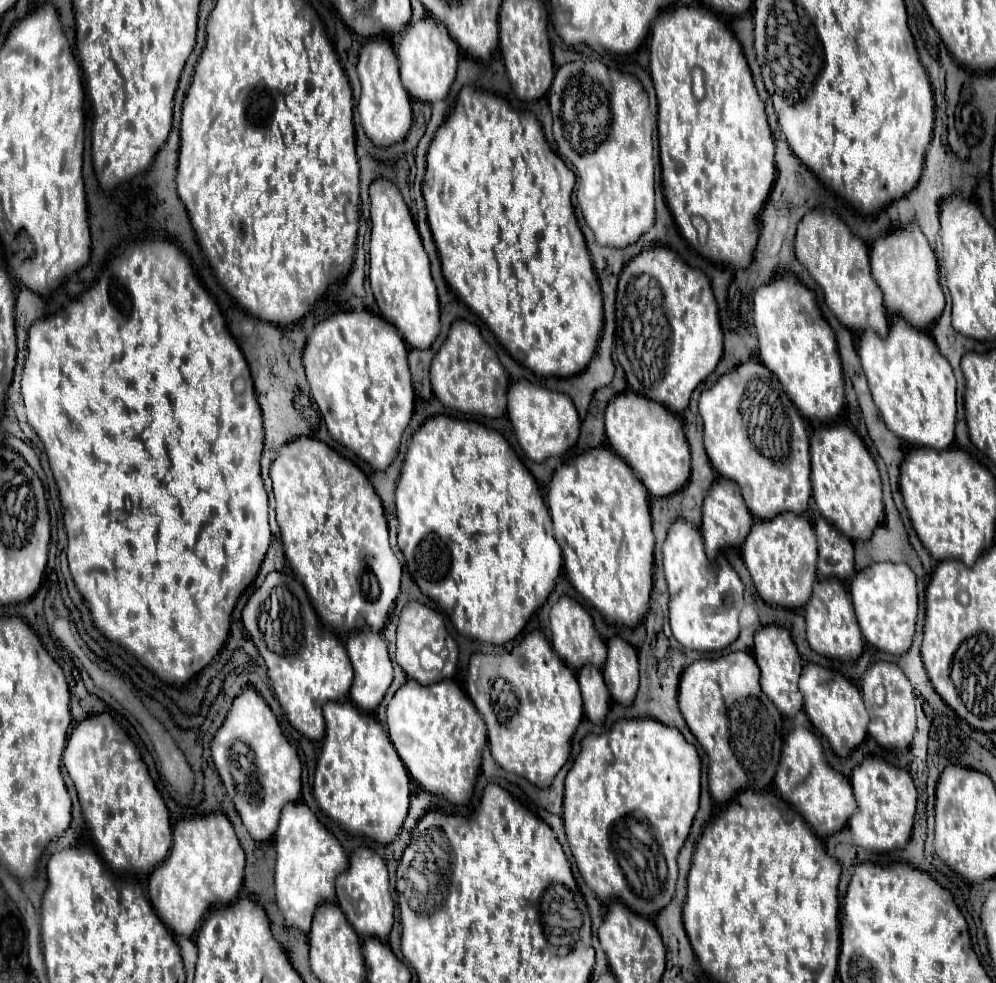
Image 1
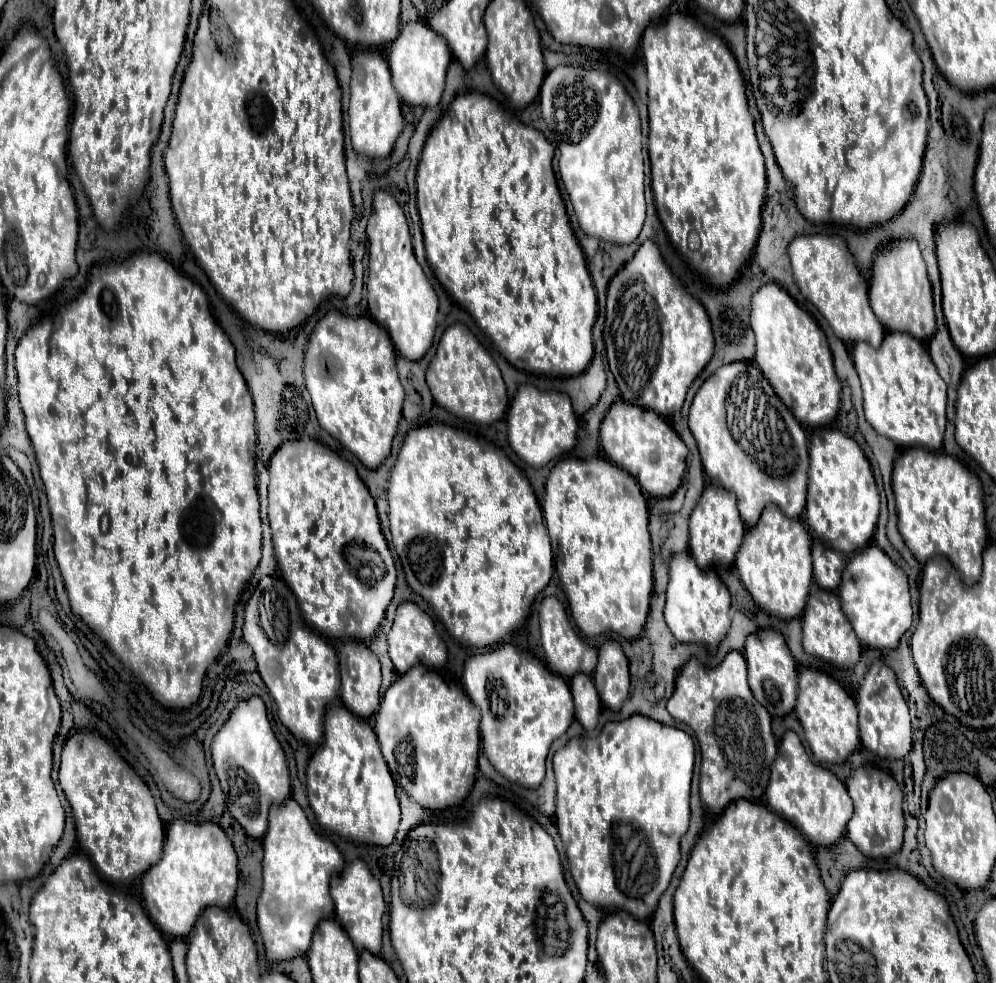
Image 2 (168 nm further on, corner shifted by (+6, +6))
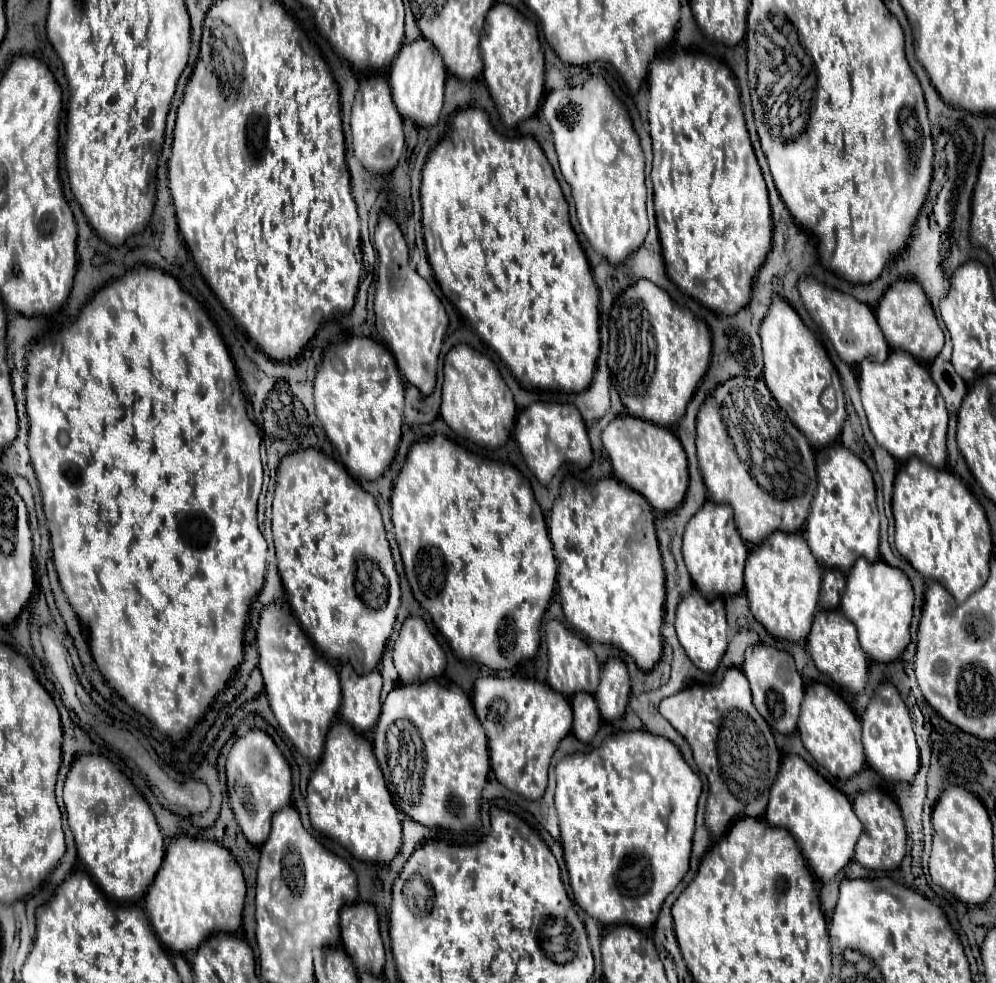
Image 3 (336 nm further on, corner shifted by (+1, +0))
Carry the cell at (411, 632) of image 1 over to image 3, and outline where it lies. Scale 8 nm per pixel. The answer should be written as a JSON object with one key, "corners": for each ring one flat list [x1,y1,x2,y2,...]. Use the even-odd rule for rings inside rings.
{"corners":[[408,616,392,648,392,658,402,684,440,678,446,670,446,656,426,622,420,616]]}

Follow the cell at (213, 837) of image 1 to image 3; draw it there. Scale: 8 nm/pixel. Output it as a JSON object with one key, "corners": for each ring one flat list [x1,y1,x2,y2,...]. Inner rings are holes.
{"corners":[[186,834,174,838,148,890,146,912,160,942,180,954,196,950,212,932,236,932,242,924,246,882,242,868,216,840,198,840]]}

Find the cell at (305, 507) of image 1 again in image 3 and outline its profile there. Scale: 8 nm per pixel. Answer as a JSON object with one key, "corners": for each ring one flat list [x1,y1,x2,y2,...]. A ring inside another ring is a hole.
{"corners":[[300,450,282,458,272,502,272,534,278,572,302,630,330,660,350,660,358,674,374,670,392,634,400,604,400,584,376,500,320,450]]}

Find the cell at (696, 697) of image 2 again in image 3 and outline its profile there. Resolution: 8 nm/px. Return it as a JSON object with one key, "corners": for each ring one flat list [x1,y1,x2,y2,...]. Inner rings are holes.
{"corners":[[732,666,726,670,722,682,718,686,694,684,686,690,680,690,674,696,668,696,660,702,660,714,688,740,694,752,694,762,700,772,706,774,710,792,706,804,706,826,714,838,722,836,734,816,760,816,766,810,770,786,776,778,780,766,780,754,774,742,774,736,766,724,766,720,758,714,752,704,752,694,746,676,740,668]]}

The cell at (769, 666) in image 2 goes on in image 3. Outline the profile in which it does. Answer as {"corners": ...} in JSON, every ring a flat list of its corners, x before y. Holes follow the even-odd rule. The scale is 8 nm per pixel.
{"corners":[[754,644,746,650,742,672,750,682,754,706,760,712,760,716,768,722,768,726,780,734,794,732,798,724,800,702,804,698,804,684,802,684,802,676,796,670,794,658,784,650,766,644]]}

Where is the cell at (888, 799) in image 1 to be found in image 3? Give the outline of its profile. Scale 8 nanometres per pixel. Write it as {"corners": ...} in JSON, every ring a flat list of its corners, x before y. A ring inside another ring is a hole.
{"corners":[[866,790,854,796,854,812,862,822,862,836,856,844,856,856,864,868,870,870,894,870,900,866,906,854,906,828,898,804,882,790]]}

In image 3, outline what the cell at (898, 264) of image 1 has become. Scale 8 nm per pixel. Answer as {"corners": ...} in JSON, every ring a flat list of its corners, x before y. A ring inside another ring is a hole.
{"corners":[[898,278,898,282,894,282,894,286,886,290,886,294,878,302,876,318,890,348,906,350,924,364,934,360,944,348,944,332,938,326,930,300,926,298,922,286,914,282,914,278]]}

